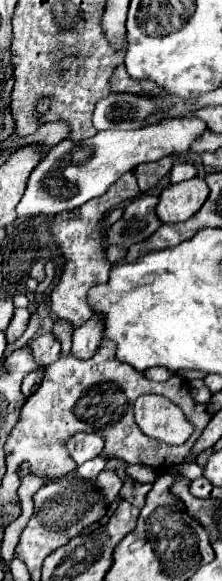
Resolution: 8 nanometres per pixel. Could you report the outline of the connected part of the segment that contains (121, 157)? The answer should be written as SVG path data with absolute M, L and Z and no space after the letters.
M180 117L166 119L158 125L142 127L136 131L98 131L94 137L84 141L66 139L52 147L28 177L26 191L16 207L18 217L26 219L34 215L58 215L62 211L76 209L86 201L104 195L112 183L116 183L136 165L158 161L172 153L190 151L190 145L204 129L206 123L198 117Z

